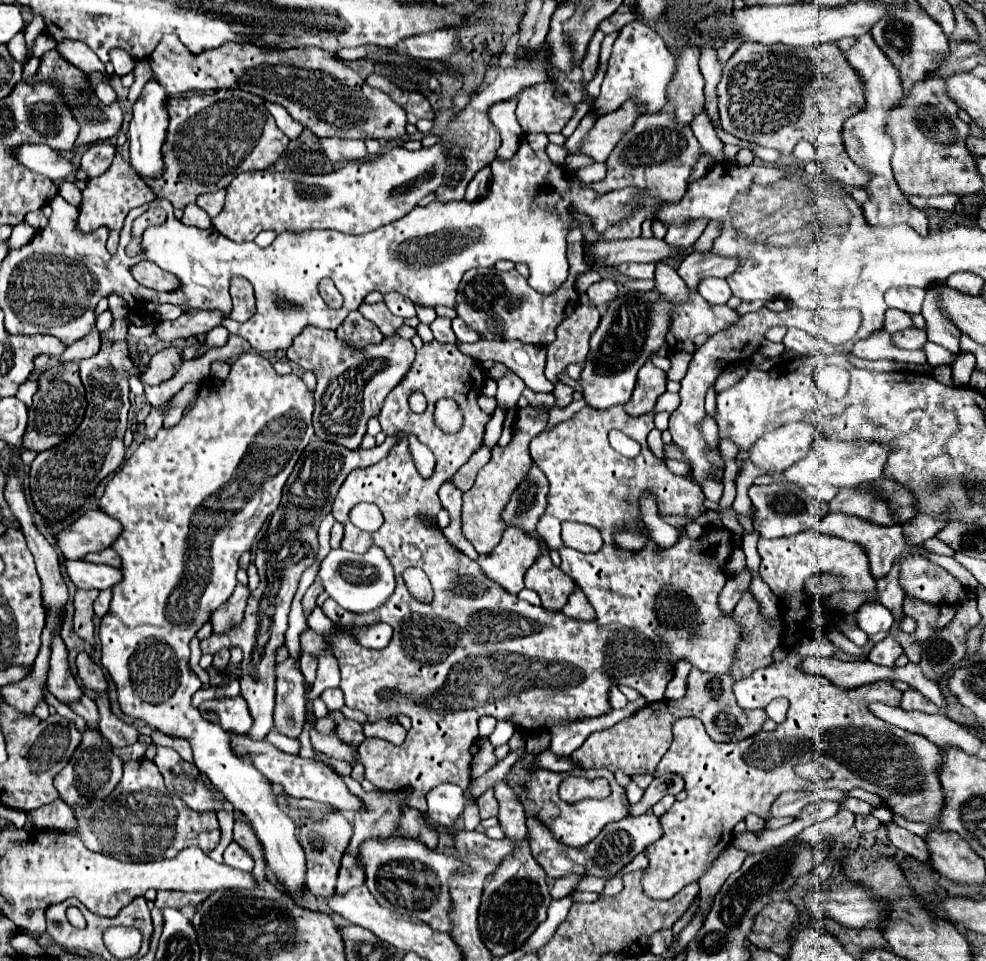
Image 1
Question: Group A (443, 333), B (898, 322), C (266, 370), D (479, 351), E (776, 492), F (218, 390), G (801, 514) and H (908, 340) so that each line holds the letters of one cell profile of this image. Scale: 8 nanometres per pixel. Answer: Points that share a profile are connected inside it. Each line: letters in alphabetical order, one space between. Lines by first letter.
A
B
C F
D
E G
H

